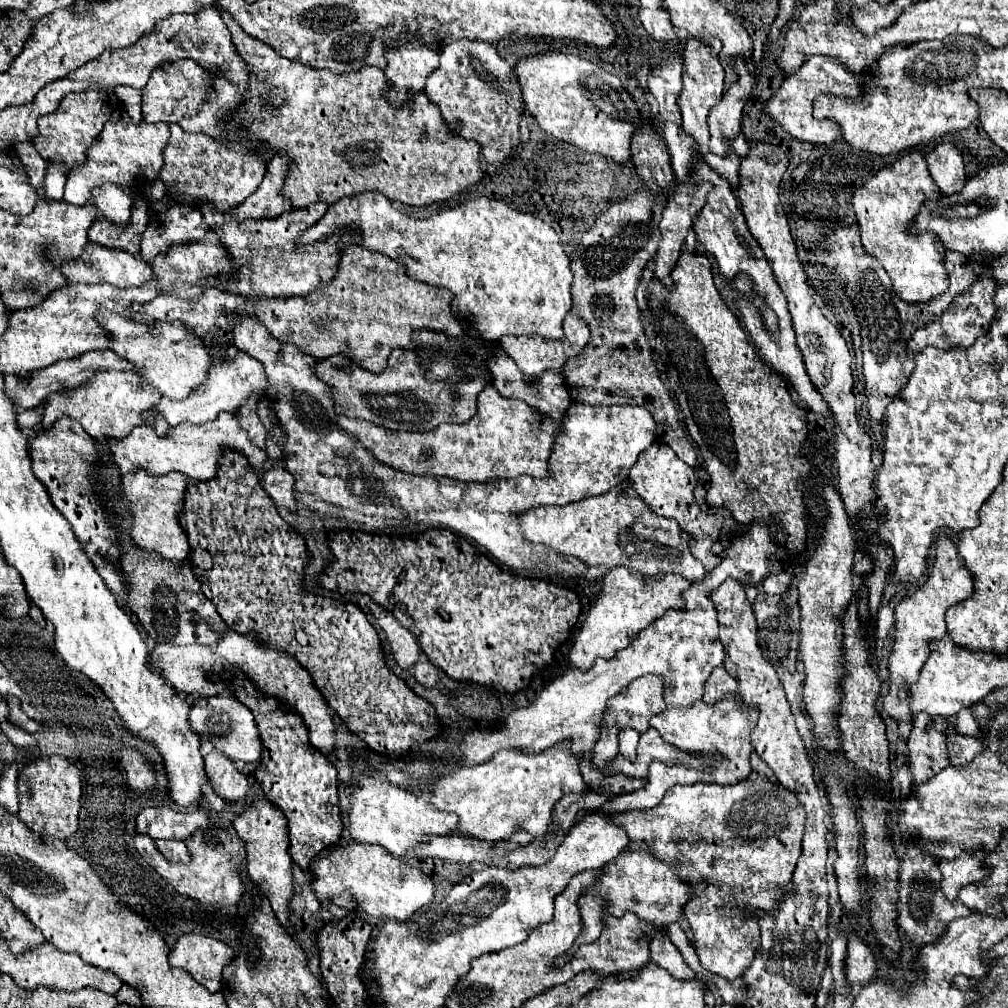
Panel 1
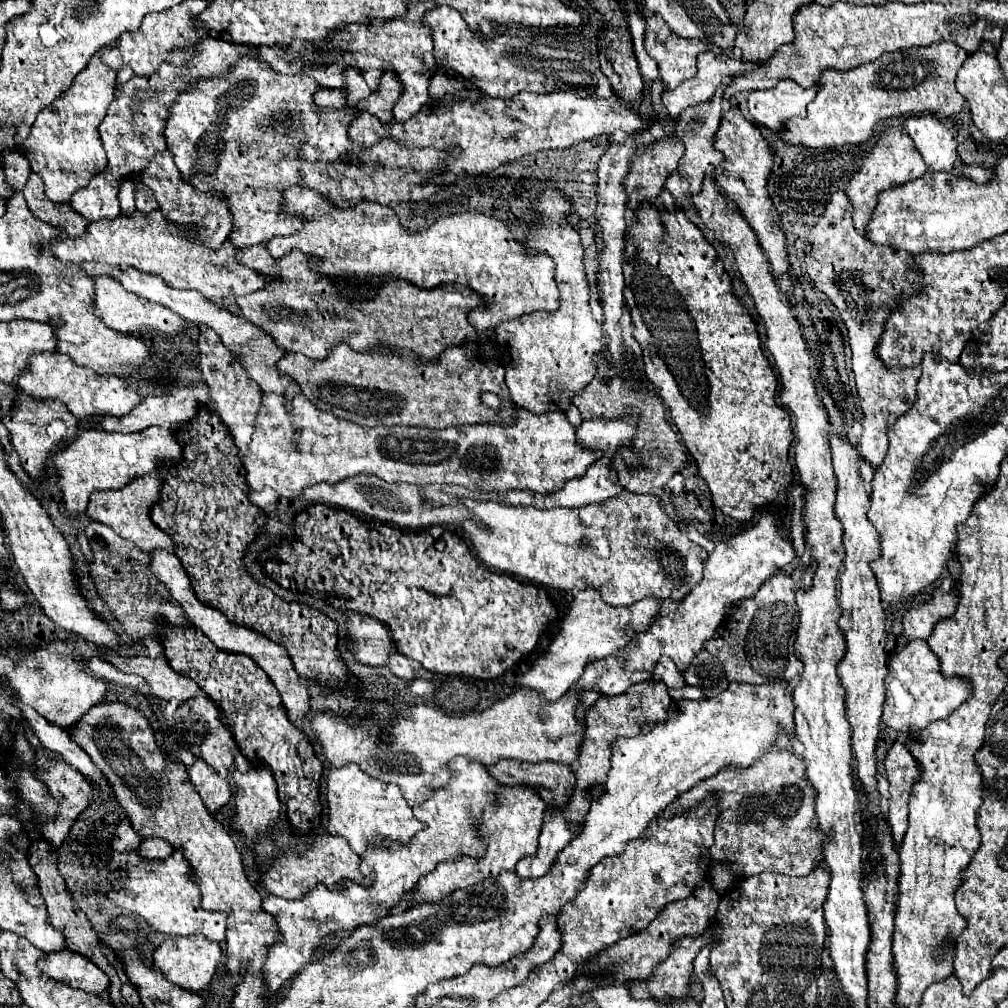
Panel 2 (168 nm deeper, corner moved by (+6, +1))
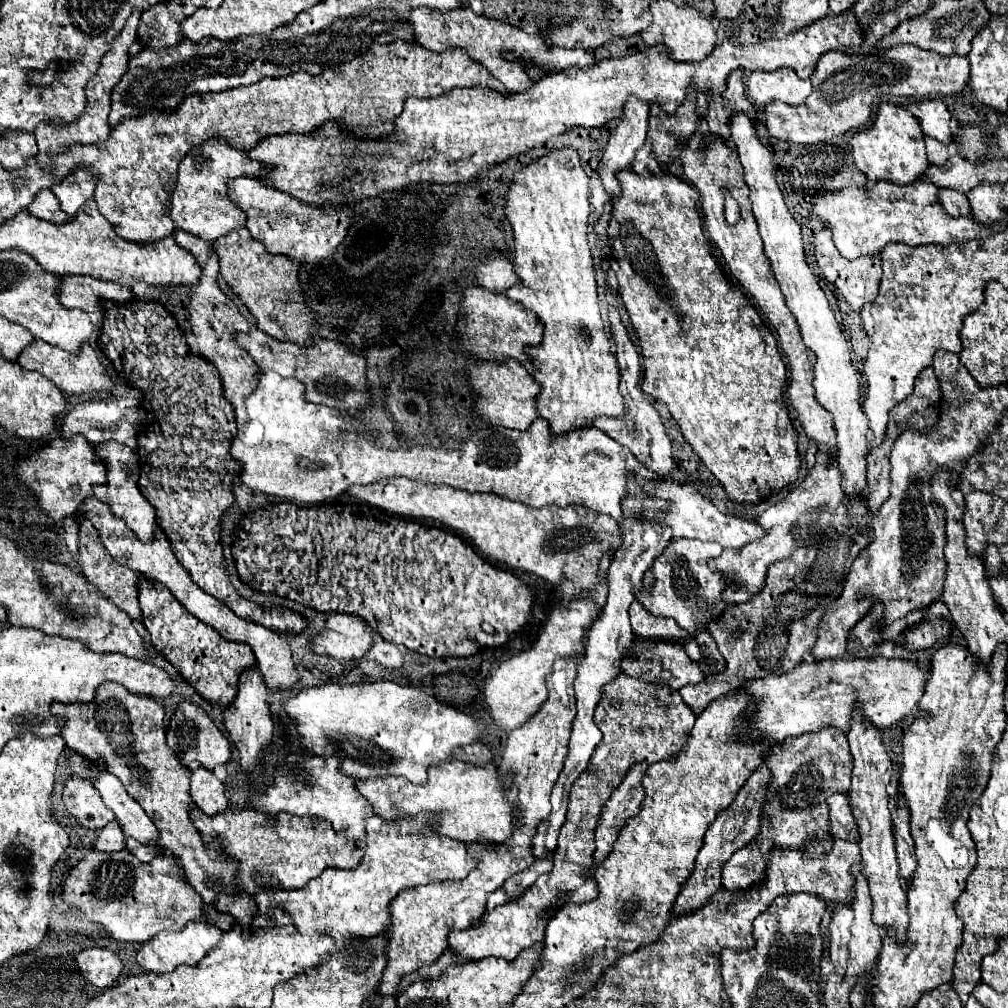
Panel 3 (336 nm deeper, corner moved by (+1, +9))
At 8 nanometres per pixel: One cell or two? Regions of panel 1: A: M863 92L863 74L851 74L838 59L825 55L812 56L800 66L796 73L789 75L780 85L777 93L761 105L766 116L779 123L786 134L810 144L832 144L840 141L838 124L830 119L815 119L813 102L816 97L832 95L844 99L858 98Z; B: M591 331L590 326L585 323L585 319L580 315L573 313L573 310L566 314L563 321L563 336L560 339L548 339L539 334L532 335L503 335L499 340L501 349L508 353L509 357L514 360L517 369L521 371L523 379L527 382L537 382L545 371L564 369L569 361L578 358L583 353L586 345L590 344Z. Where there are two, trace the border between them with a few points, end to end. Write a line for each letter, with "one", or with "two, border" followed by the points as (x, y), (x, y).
A: one
B: one

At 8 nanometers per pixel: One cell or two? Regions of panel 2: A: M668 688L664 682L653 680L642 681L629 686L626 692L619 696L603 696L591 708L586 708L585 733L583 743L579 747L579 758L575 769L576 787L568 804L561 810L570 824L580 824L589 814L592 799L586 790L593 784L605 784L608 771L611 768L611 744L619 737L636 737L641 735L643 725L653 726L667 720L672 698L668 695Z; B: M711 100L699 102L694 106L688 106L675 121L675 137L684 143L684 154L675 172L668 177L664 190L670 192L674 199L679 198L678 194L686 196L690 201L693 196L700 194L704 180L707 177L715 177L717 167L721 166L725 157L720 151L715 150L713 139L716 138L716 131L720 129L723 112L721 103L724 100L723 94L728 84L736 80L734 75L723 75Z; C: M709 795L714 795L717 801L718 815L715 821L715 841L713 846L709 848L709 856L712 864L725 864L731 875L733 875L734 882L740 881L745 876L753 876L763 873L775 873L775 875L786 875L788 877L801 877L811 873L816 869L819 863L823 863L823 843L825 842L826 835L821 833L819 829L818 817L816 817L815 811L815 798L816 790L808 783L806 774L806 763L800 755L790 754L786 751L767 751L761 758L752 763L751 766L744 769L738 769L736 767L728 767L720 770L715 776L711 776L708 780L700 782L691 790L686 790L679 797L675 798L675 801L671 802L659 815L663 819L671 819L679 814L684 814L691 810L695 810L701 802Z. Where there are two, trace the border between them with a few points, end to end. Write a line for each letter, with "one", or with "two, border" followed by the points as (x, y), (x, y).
A: one
B: one
C: one

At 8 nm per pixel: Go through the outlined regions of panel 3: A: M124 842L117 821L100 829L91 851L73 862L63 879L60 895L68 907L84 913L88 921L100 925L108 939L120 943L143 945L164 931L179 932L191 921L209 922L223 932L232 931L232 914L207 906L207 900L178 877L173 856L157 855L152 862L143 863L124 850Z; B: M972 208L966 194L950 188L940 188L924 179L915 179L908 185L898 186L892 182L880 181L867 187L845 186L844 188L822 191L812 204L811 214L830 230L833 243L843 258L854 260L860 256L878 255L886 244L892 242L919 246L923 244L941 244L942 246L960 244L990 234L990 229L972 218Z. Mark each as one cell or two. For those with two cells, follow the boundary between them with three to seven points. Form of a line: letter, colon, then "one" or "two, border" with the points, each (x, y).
A: two, border (91, 849), (107, 853), (120, 849), (123, 850)
B: two, border (940, 188), (937, 193), (937, 201), (951, 216), (957, 217), (961, 214), (970, 214)

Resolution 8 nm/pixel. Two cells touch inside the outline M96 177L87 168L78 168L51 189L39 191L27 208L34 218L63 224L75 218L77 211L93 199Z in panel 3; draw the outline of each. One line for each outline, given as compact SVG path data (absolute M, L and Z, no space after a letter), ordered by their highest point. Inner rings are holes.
M78 168L50 189L57 197L61 210L70 219L89 199L93 199L96 177L87 168Z
M50 189L39 191L36 198L33 199L33 202L27 208L27 211L34 218L49 220L49 222L56 224L63 224L63 222L67 222L70 219L70 216L67 216L61 210L57 197Z

